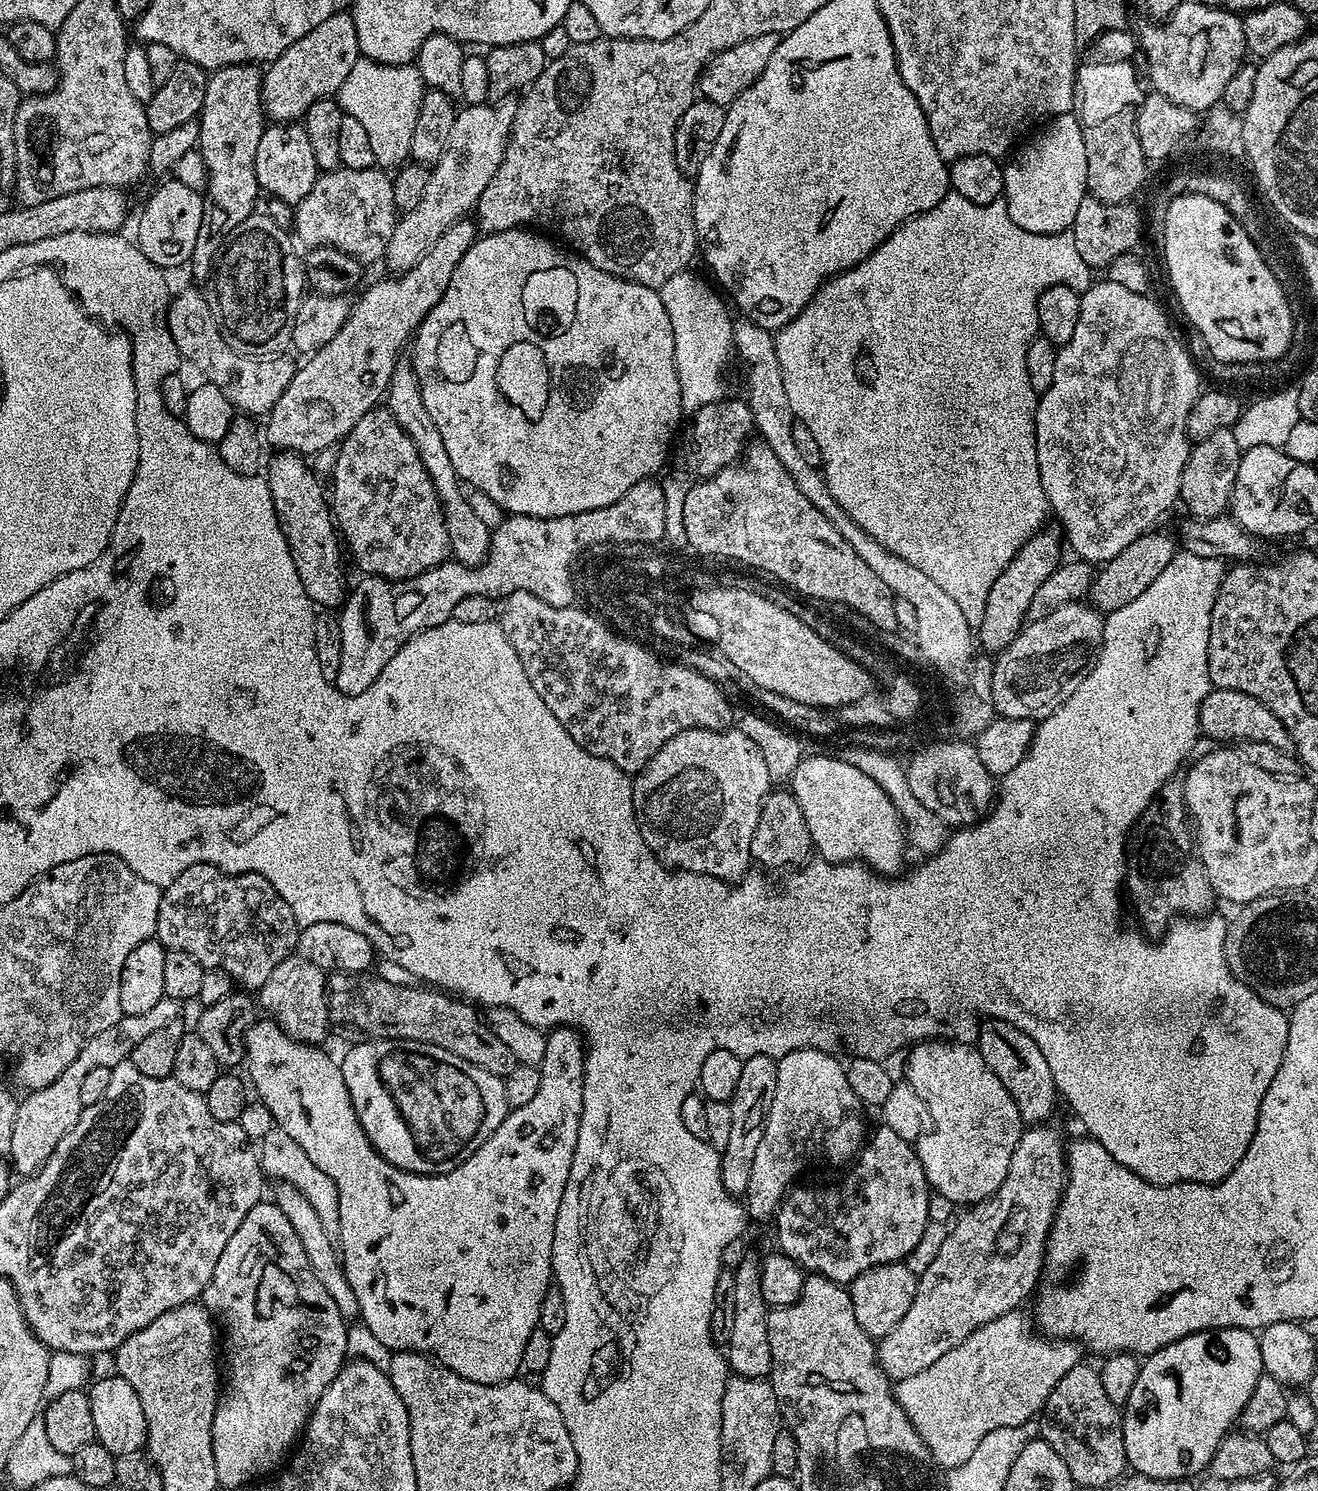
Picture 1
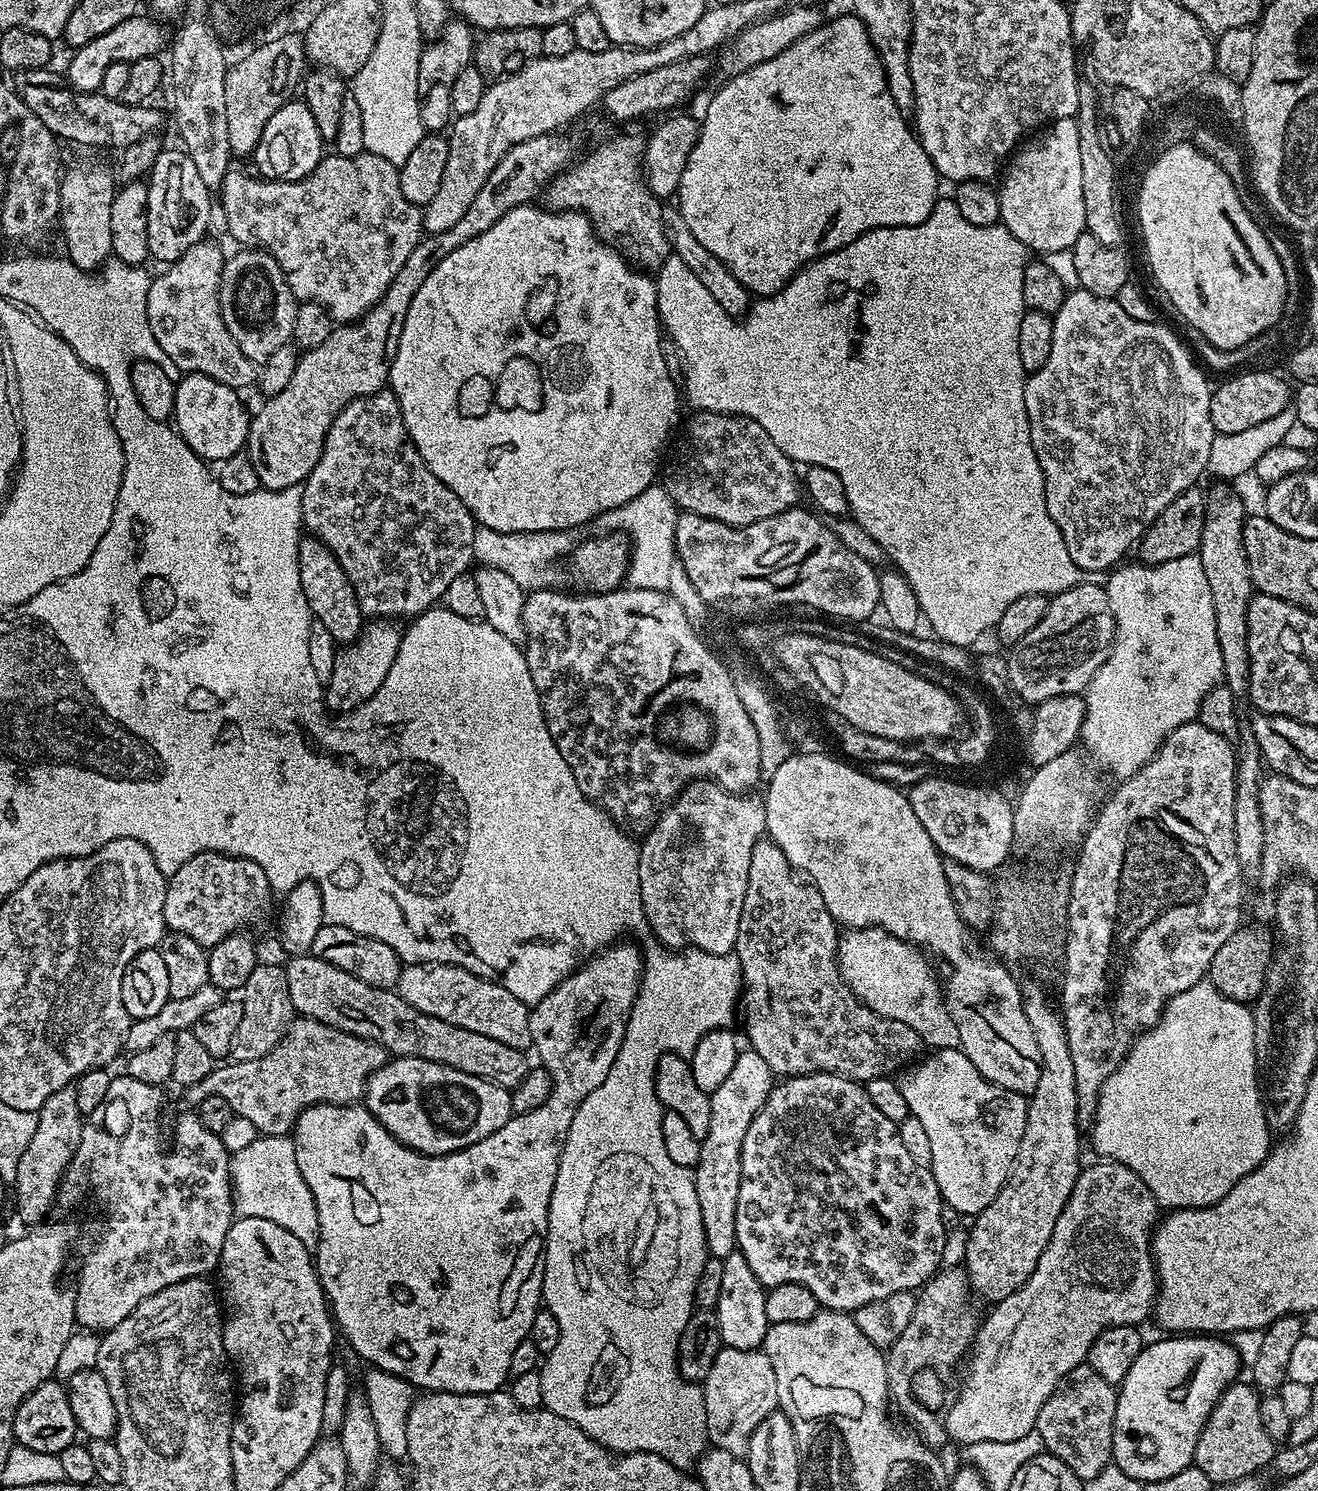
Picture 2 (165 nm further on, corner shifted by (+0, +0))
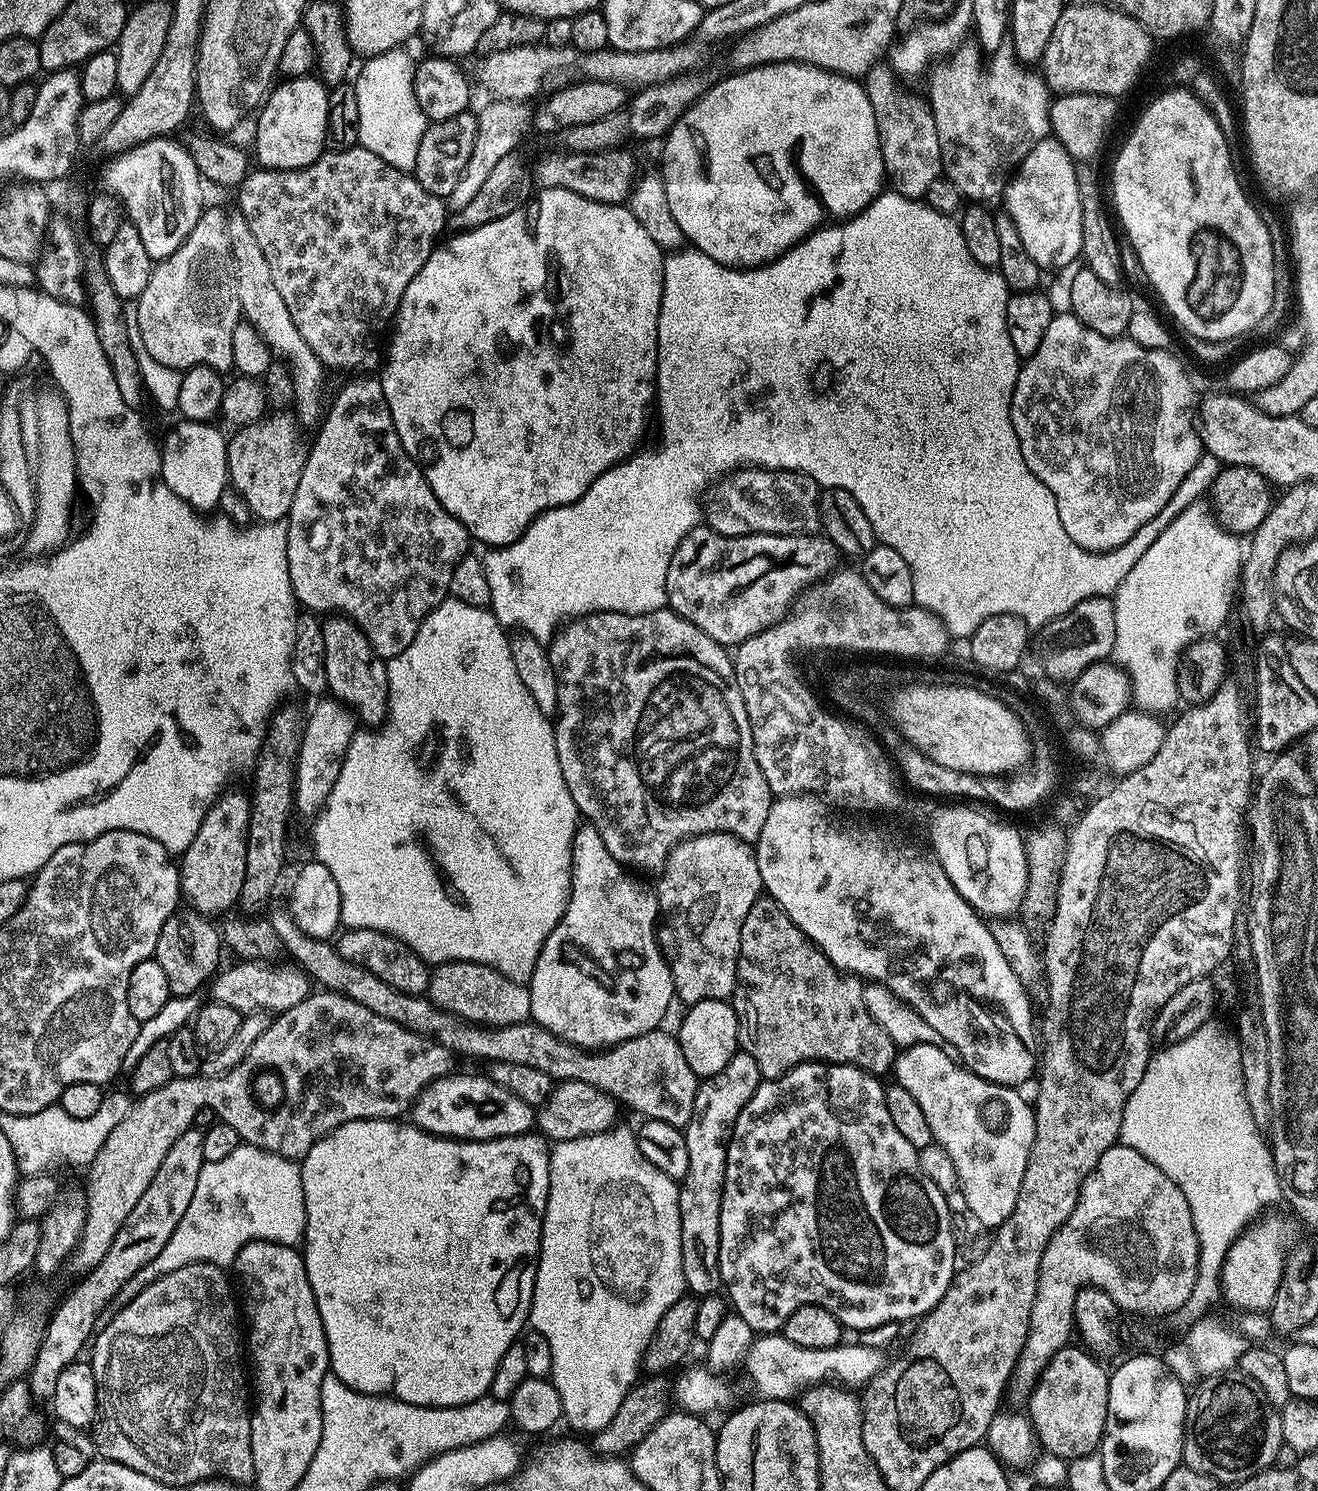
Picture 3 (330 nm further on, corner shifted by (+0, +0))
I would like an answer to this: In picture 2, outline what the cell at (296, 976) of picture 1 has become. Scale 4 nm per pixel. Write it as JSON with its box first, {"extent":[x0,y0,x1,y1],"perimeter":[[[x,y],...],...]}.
{"extent":[228,963,294,1061],"perimeter":[[[257,963],[250,973],[246,986],[242,989],[242,1023],[234,1033],[234,1042],[230,1042],[228,1056],[233,1061],[262,1058],[283,1038],[284,1032],[294,1019],[294,1009],[290,1002],[290,990],[286,986],[286,974],[281,965]]]}

